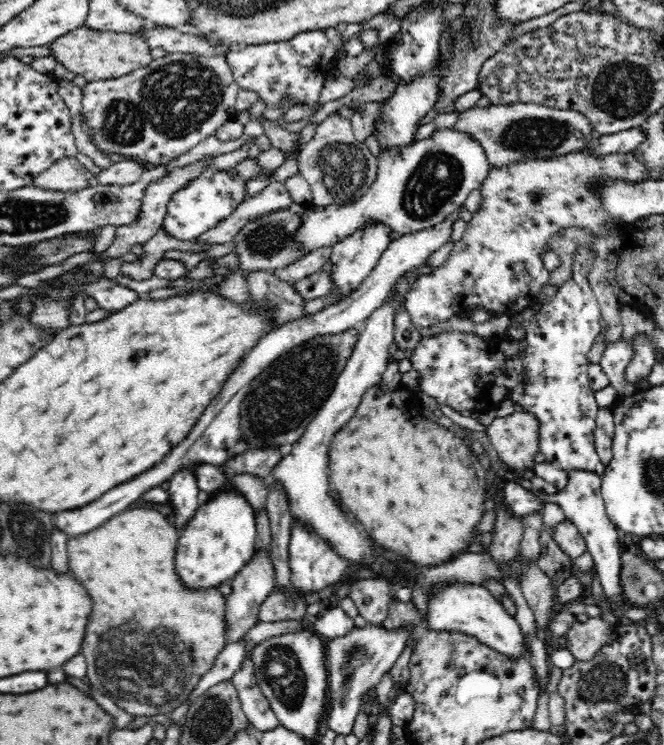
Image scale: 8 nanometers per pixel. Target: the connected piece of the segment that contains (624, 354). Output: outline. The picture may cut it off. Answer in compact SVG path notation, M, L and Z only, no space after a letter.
M616 341L606 345L599 365L609 378L610 385L616 389L618 397L630 397L637 393L636 386L624 380L624 372L632 357L635 356L633 345L628 341Z

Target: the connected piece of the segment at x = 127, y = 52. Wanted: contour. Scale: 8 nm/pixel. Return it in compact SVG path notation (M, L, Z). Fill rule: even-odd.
M86 26L57 38L49 44L55 60L87 81L118 78L152 62L151 48L142 35L88 29Z

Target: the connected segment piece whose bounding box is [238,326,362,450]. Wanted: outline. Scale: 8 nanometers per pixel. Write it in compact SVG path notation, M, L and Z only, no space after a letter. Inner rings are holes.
M361 326L348 329L337 335L317 336L312 340L300 343L298 346L278 356L270 366L266 366L252 382L244 398L240 400L240 448L274 448L287 450L306 432L308 423L316 416L317 410L324 404L325 399L332 392L338 375L342 370L358 340Z

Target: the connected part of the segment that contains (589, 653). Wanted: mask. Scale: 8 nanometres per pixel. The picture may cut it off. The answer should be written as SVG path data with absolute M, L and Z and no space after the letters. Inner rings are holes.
M591 617L586 622L574 620L564 635L565 649L574 655L576 662L590 662L605 646L613 633L600 617Z

